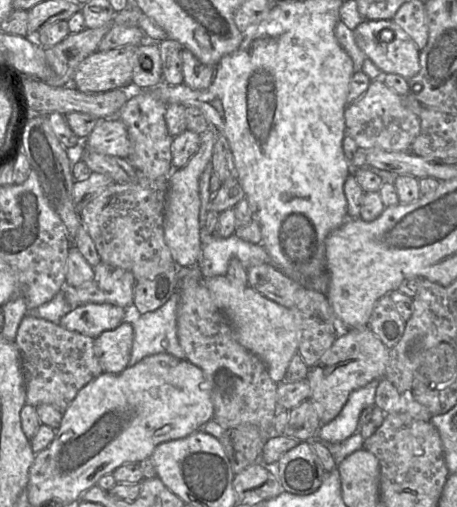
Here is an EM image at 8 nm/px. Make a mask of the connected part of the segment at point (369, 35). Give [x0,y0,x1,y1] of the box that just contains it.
[353,20,420,81]

